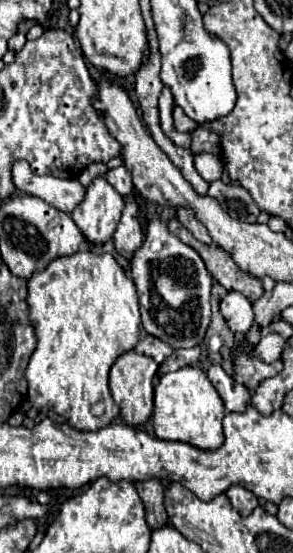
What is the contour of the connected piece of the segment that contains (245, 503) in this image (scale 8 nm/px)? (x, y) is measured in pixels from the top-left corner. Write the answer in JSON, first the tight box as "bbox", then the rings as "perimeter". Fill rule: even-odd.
{"bbox":[227,485,259,515],"perimeter":[[[235,485],[231,489],[227,489],[227,497],[229,497],[231,505],[235,509],[239,509],[239,513],[243,513],[243,515],[249,515],[259,505],[259,499],[251,491],[235,489]]]}

